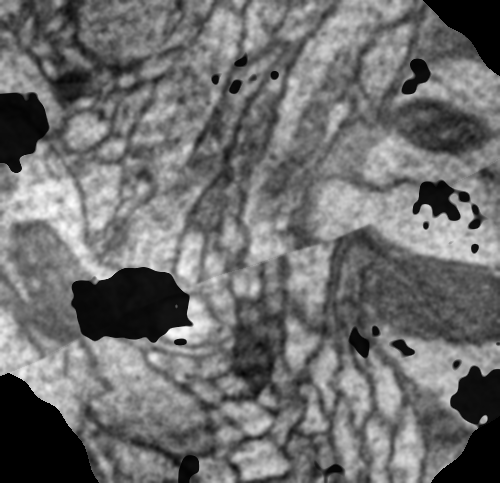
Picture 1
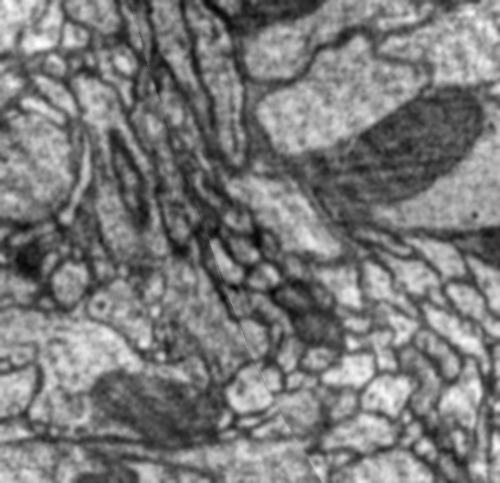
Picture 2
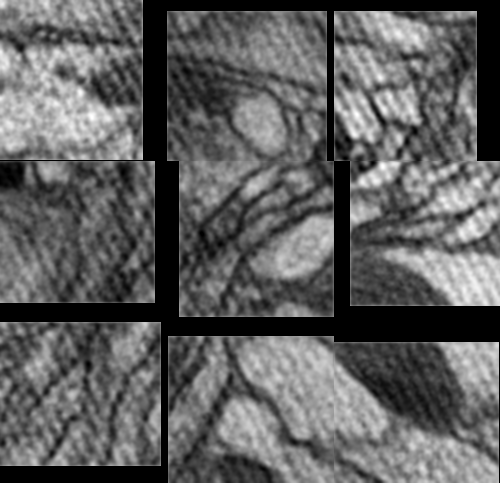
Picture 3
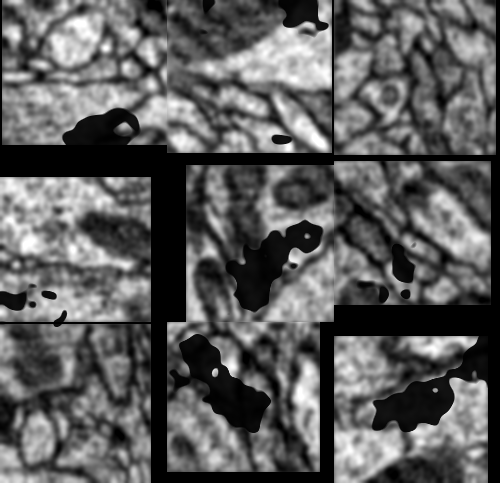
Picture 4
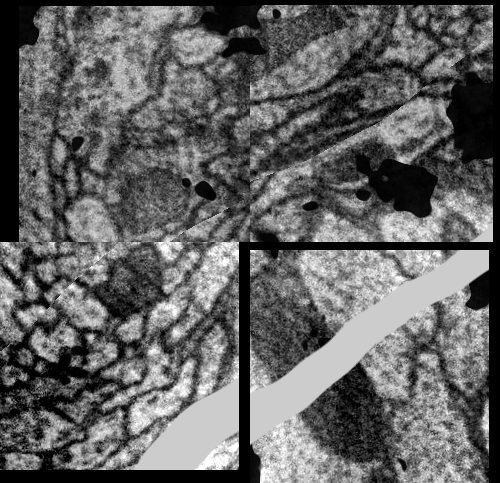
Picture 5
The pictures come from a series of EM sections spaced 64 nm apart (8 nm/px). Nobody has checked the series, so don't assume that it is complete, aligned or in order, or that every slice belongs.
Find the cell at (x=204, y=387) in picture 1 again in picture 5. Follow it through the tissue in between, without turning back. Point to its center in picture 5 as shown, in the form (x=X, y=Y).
(x=46, y=271)

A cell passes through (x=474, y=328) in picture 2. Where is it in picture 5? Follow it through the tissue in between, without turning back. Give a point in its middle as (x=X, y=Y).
(x=104, y=435)

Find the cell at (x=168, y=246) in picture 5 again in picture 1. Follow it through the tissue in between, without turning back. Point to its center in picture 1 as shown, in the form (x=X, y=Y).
(x=247, y=283)

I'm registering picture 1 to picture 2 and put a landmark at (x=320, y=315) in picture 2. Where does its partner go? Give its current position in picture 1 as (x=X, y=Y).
(x=261, y=356)

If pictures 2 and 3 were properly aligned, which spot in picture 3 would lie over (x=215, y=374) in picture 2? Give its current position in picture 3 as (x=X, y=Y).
(x=220, y=134)

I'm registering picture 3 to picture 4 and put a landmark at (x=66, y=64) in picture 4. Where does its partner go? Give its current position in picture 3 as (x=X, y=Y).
(x=254, y=90)

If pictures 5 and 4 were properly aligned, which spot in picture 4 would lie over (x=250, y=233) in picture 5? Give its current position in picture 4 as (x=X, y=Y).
(x=421, y=218)

